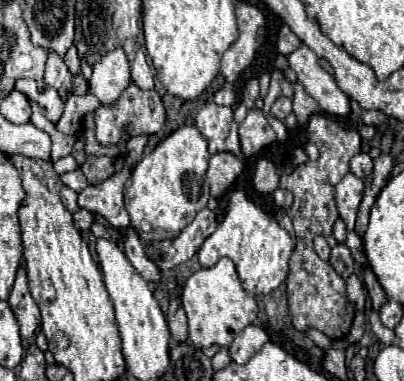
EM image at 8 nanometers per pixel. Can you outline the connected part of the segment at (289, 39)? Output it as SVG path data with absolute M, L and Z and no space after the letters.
M282 24L282 26L280 26L280 32L278 32L278 52L284 54L284 56L288 56L288 54L292 54L300 44L302 44L302 40L300 40L286 24Z

